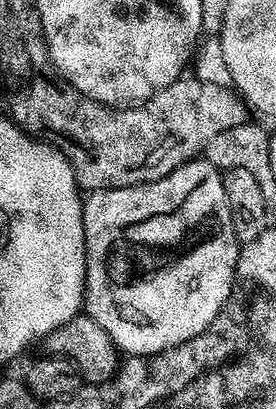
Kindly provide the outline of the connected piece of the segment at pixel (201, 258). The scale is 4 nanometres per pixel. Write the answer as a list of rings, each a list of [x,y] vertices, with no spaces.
[[[203,158],[187,160],[170,174],[149,184],[135,184],[129,188],[107,188],[101,192],[91,193],[83,201],[83,205],[82,226],[84,227],[84,258],[86,260],[83,311],[90,319],[102,326],[103,330],[106,330],[106,334],[121,353],[128,356],[152,356],[155,352],[165,352],[168,348],[178,346],[202,334],[202,330],[206,330],[210,322],[214,322],[214,318],[220,313],[222,306],[232,293],[232,283],[241,246],[241,241],[237,240],[234,234],[234,222],[226,198],[221,169],[215,168],[210,161]]]

